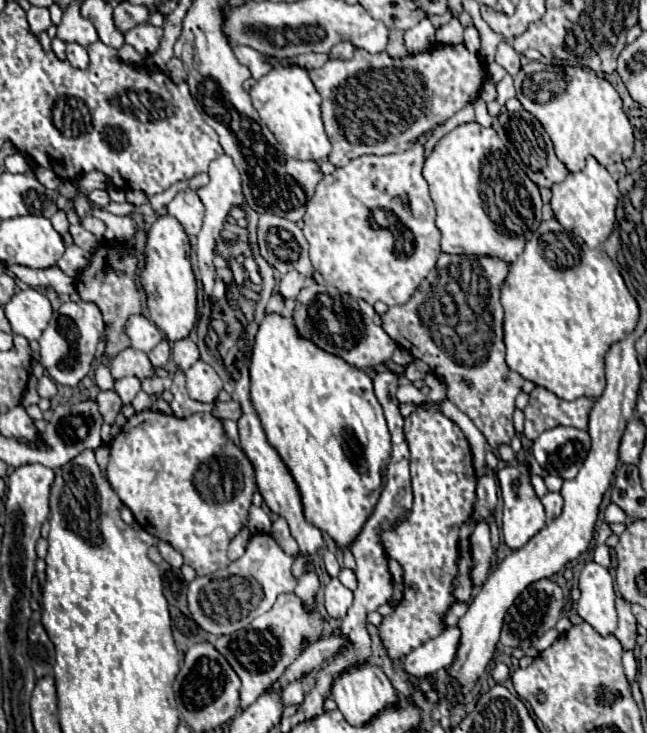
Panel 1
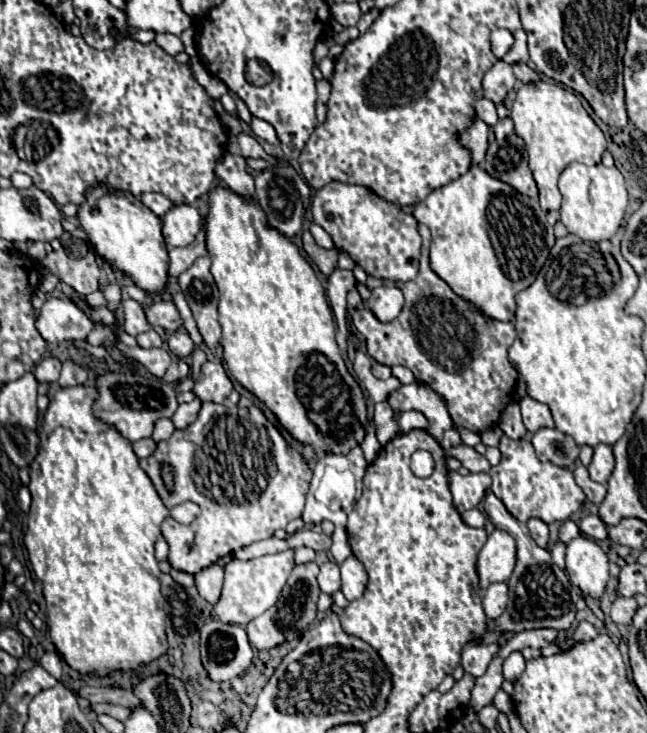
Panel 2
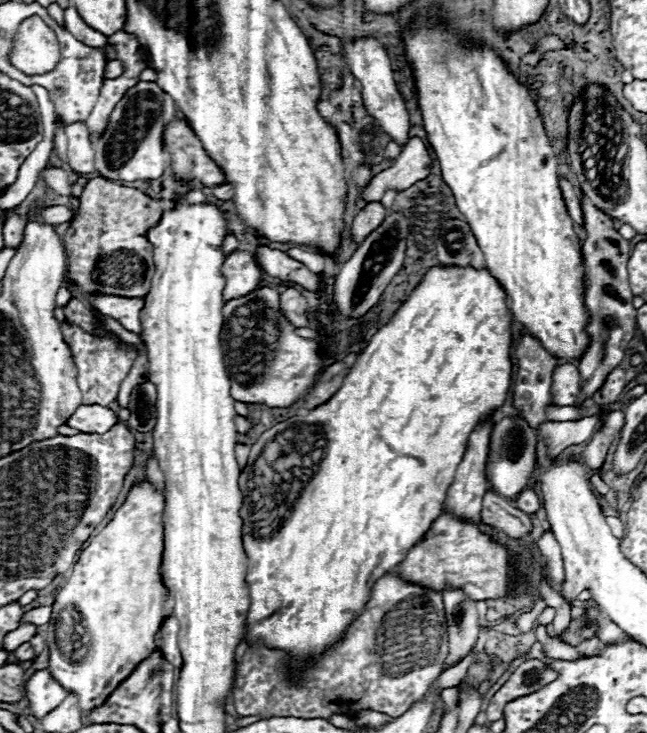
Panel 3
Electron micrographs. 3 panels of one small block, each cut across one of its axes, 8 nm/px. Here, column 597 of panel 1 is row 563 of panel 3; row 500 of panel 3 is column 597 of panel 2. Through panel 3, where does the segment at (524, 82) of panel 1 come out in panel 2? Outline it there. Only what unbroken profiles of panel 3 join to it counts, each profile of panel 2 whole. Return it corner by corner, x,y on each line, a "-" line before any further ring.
544,80
518,84
510,118
514,120
516,134
520,134
520,138
524,138
528,146
530,170
540,190
542,210
558,210
562,200
558,190
560,172
570,162
582,162
588,166
598,164
602,154
606,152
606,138
602,130
590,118
574,92
556,84
548,84

